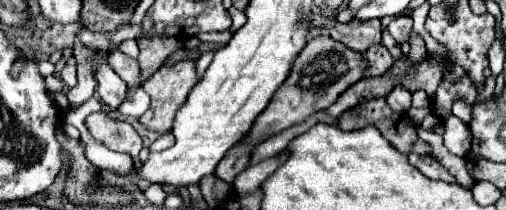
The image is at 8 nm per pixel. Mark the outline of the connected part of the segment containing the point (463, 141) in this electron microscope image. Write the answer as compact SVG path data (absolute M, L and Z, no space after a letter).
M449 116L447 120L443 120L443 126L445 126L445 146L451 154L455 156L467 156L467 152L471 150L471 132L469 132L469 126L463 124L459 118L455 116Z

